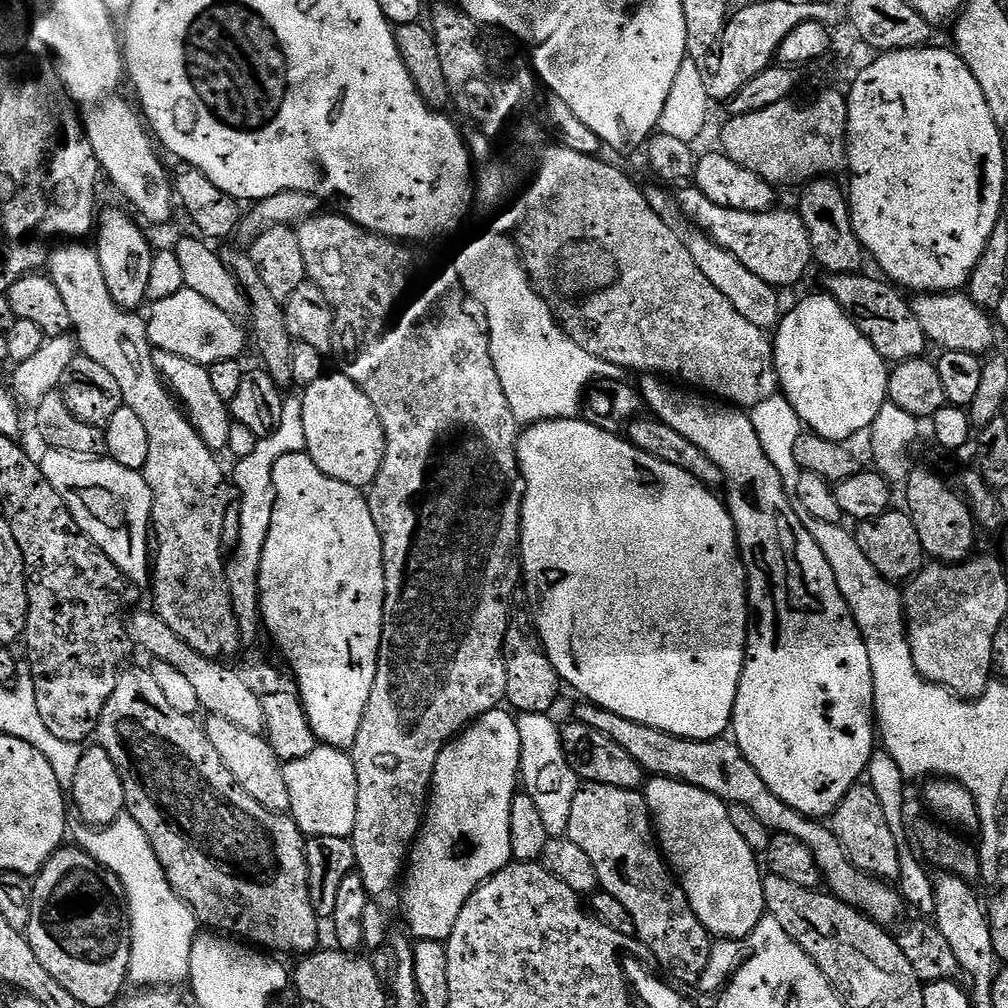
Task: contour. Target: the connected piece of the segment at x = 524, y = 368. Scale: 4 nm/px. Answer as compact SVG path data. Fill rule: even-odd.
M491 230L485 232L485 236L480 236L477 240L470 241L457 254L456 260L454 259L454 267L460 272L464 289L480 303L488 319L488 341L490 342L490 354L494 358L494 370L498 370L498 382L502 382L502 390L506 390L506 402L510 402L510 410L514 414L517 425L527 426L530 424L541 424L543 420L570 420L579 417L582 412L585 392L588 391L593 381L605 375L606 365L604 361L596 360L594 354L586 354L586 350L582 350L582 346L578 346L578 342L574 342L574 338L570 338L564 333L564 329L560 327L556 316L552 313L552 307L540 297L535 284L528 279L528 272L524 269L521 261L517 241L508 234L497 234Z

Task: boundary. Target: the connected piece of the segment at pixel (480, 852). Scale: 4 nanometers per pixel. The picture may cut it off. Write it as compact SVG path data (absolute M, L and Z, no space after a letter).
M503 707L478 717L444 747L442 754L438 754L420 832L411 845L410 859L399 889L400 908L408 923L407 931L416 940L447 942L454 930L454 922L458 922L458 914L462 914L462 906L466 906L481 884L501 872L512 860L510 806L518 794L519 780L520 739L516 716Z

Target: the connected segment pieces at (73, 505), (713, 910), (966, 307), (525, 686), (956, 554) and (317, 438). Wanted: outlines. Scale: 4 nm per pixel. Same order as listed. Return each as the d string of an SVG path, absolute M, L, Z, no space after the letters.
M48 448L38 463L44 480L58 490L58 498L66 502L74 522L94 544L118 566L129 581L144 586L150 580L150 525L152 522L152 491L143 471L126 470L107 458L75 456Z
M661 776L651 777L643 785L642 791L660 851L680 881L680 889L686 894L694 914L698 914L698 922L706 926L709 936L720 940L742 940L751 934L754 926L758 926L758 922L766 915L762 864L756 861L759 860L757 853L752 852L750 846L746 846L745 840L738 835L734 822L730 822L729 805L698 786L690 786L680 780L667 780Z
M963 291L921 292L911 297L910 303L914 318L918 318L922 334L926 334L929 345L937 344L937 349L946 352L974 354L978 357L983 357L988 354L984 352L991 350L992 343L996 340L996 332L998 333L997 325L993 317L976 305Z
M513 607L508 617L506 638L504 639L504 661L506 662L507 707L516 714L548 714L553 710L556 699L560 696L562 681L554 670L554 662L542 646L542 638L536 629L536 618L527 607Z
M913 467L903 485L906 511L918 530L918 539L929 561L938 564L963 564L973 555L972 547L976 544L978 525L971 507L959 491L956 492L936 472L928 468Z
M338 370L329 371L318 378L318 382L303 389L300 401L306 451L314 466L318 466L322 474L355 488L364 490L371 486L380 472L388 445L374 402Z

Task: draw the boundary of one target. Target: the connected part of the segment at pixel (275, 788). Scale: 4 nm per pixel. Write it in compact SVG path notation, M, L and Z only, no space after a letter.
M208 716L203 721L203 726L206 738L210 738L214 750L218 750L226 770L234 774L238 786L242 786L242 790L246 790L246 794L250 794L250 798L254 798L254 802L258 802L266 810L287 813L290 809L290 794L286 790L284 769L267 739L258 734L250 734L247 730L241 730L240 727L226 722L226 718L217 716Z

